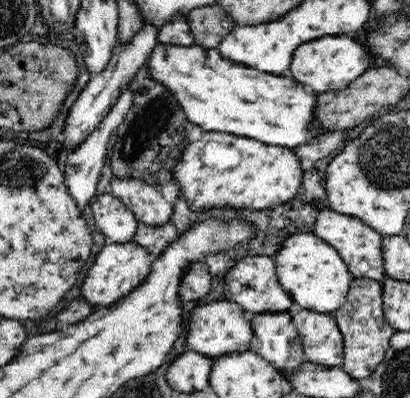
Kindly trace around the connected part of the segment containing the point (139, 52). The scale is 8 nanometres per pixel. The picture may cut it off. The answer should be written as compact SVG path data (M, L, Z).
M145 21L142 26L135 32L131 39L124 44L118 42L111 54L111 61L101 72L89 74L89 81L86 82L84 89L81 91L76 101L69 109L65 127L63 129L64 141L67 147L76 149L80 143L86 140L86 137L105 119L105 116L113 105L117 103L119 95L123 89L132 83L136 73L139 72L148 62L148 55L151 49L157 45L159 27L151 24L151 21Z

